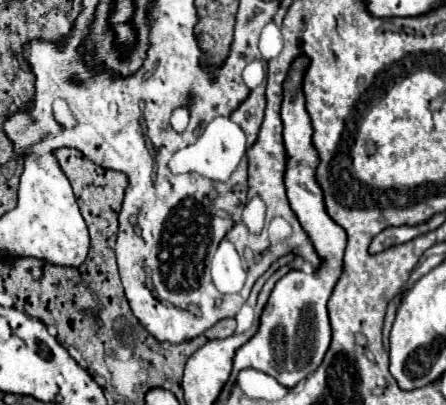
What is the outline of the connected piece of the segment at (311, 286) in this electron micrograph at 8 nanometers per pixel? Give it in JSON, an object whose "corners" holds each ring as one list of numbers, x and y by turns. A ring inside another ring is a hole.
{"corners":[[306,54,296,56,284,80,284,100,280,110,284,122,284,146,288,156,284,182,286,182,286,194,290,206,298,216,302,228,306,230,308,238,312,240,312,246,320,258,320,266,312,274,304,274,302,270,290,270,286,276,282,276,276,282,260,316,258,332,244,346,238,348,234,356,234,370,232,370,232,372,240,372,242,368,256,368,270,374,286,388,296,386,300,380,312,374,322,364,324,354,328,352,332,340,332,328,330,328,326,304,344,270,344,250,348,240,344,228,330,218,324,204,324,192,316,178,316,168,320,158,312,142,314,128,312,128,310,114,306,110,306,96,302,90,302,82,308,66,310,66,310,58]]}

